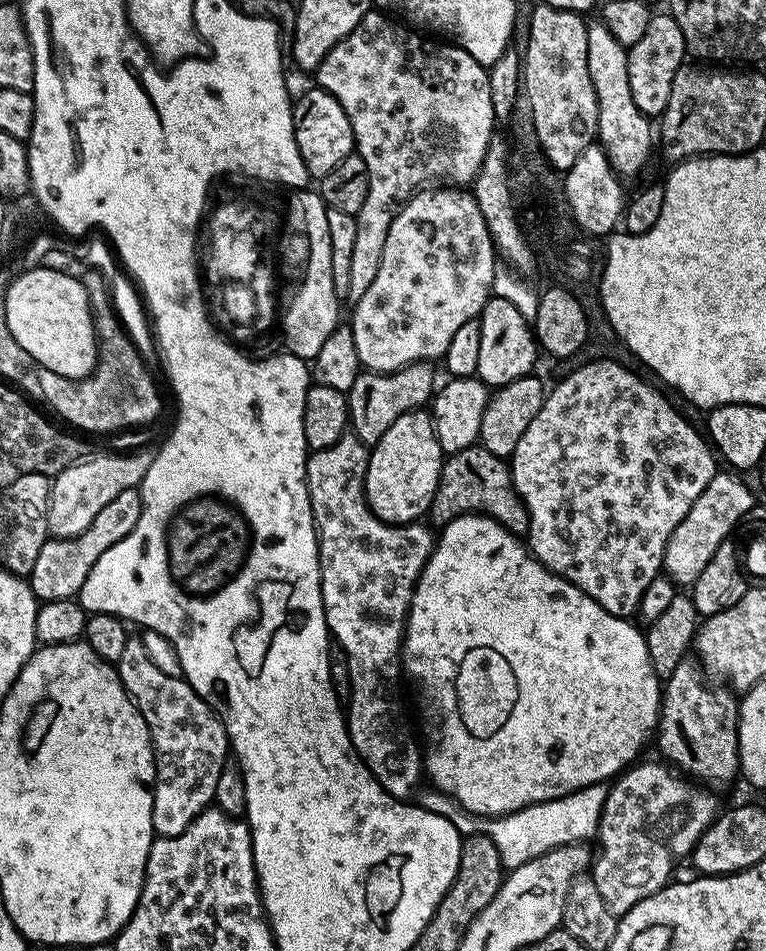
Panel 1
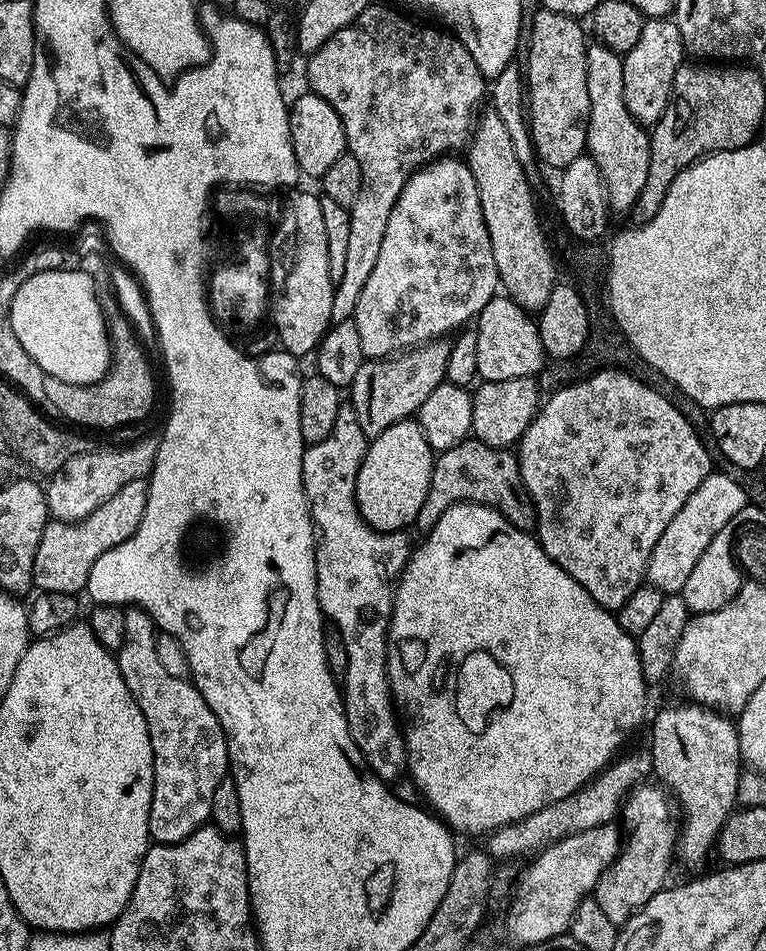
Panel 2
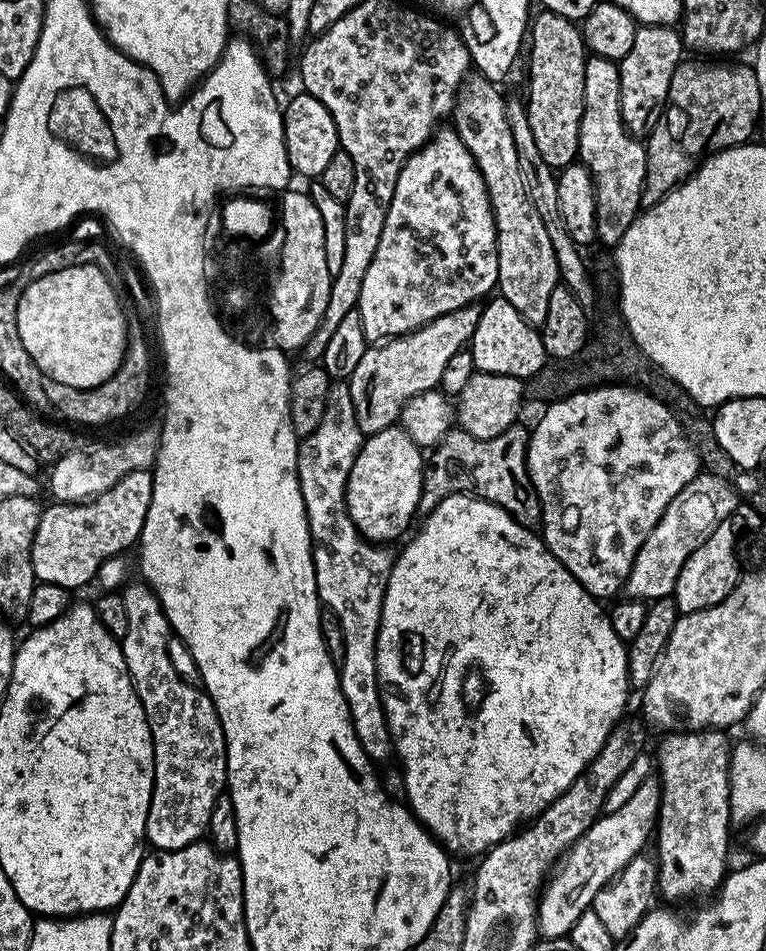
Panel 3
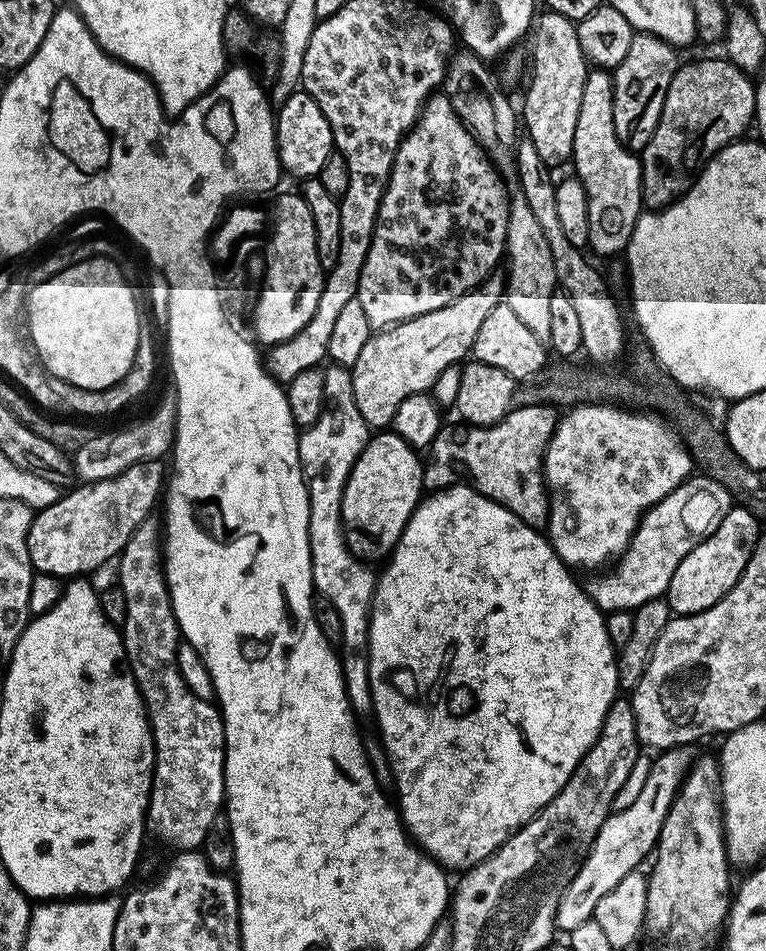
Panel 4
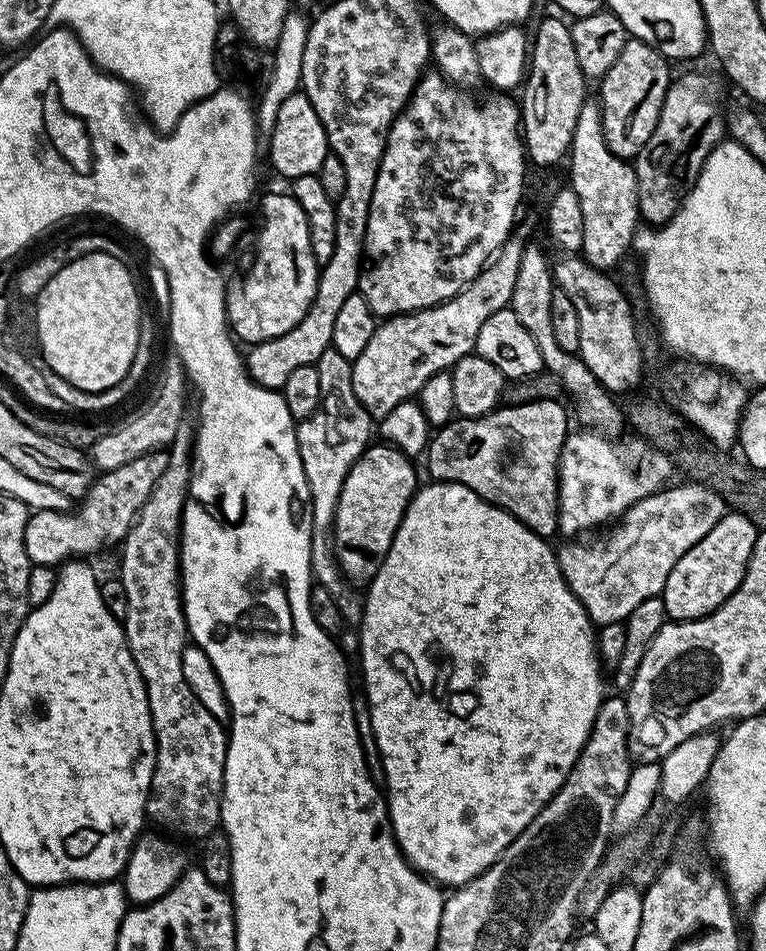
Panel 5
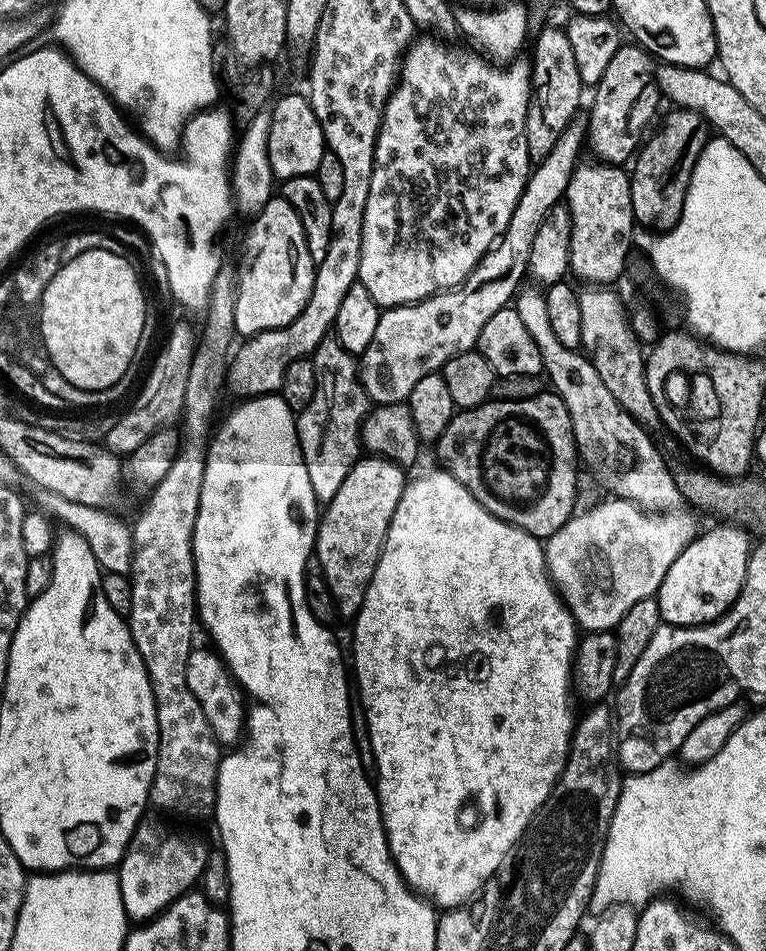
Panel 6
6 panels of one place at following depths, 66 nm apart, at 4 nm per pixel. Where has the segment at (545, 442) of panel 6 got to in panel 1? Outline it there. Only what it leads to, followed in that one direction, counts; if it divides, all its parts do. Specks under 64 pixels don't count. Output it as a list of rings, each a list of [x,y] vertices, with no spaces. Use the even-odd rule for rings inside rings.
[[[479,446],[458,450],[445,459],[432,499],[431,523],[440,526],[455,516],[464,516],[467,512],[488,516],[498,521],[506,530],[517,534],[528,531],[528,508],[512,484],[511,467],[501,457],[490,454],[490,450]]]

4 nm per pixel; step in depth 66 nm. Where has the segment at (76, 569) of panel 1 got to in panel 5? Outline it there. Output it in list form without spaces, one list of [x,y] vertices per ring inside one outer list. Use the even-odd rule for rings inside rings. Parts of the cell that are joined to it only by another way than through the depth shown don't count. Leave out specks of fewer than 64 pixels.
[[[157,450],[142,454],[112,472],[97,475],[82,498],[84,516],[72,516],[71,511],[33,511],[26,522],[24,539],[28,559],[33,564],[60,566],[73,557],[89,558],[111,544],[119,545],[131,530],[132,523],[140,517],[146,498],[150,498],[150,490],[154,490],[154,482],[158,482],[158,474],[166,470],[167,461],[167,451]]]

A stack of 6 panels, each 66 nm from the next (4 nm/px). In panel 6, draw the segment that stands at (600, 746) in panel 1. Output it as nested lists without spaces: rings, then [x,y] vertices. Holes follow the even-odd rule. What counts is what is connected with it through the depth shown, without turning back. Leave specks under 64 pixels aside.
[[[435,470],[428,472],[425,476],[420,476],[417,480],[409,479],[404,485],[404,493],[398,502],[398,510],[394,510],[394,518],[390,518],[390,530],[384,539],[384,545],[378,558],[378,566],[370,578],[370,586],[362,598],[362,606],[356,611],[352,628],[352,656],[350,652],[350,668],[354,673],[354,688],[360,691],[358,704],[364,707],[364,724],[368,727],[368,744],[372,747],[372,756],[376,759],[376,776],[374,772],[374,787],[376,797],[380,800],[380,813],[384,823],[384,833],[390,846],[392,860],[398,866],[402,878],[408,883],[408,887],[418,896],[423,896],[425,900],[431,902],[437,909],[447,910],[459,908],[467,905],[483,889],[484,885],[496,875],[496,871],[502,866],[502,862],[507,860],[512,854],[516,843],[524,837],[524,831],[528,829],[536,812],[548,801],[548,796],[552,793],[557,782],[560,781],[562,770],[568,761],[568,751],[572,745],[572,731],[576,729],[577,713],[572,713],[572,696],[574,697],[574,661],[576,658],[576,646],[578,643],[578,625],[572,616],[572,611],[567,608],[564,601],[560,599],[560,593],[556,590],[556,585],[548,577],[548,558],[544,554],[544,545],[535,536],[531,536],[526,530],[490,514],[458,478],[454,478],[448,472]]]

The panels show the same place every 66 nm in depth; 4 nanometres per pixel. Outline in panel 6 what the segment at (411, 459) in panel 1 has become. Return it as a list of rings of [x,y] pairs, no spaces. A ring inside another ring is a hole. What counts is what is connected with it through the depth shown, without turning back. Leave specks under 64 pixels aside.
[[[368,454],[356,461],[350,474],[346,474],[342,486],[338,486],[338,494],[334,494],[334,498],[327,501],[323,509],[316,529],[314,560],[320,563],[319,571],[328,584],[328,591],[336,599],[336,610],[341,617],[355,617],[356,611],[362,606],[362,598],[378,566],[380,551],[390,530],[390,518],[394,518],[394,510],[398,510],[398,502],[404,493],[405,483],[406,472],[400,465],[384,460],[380,456]]]

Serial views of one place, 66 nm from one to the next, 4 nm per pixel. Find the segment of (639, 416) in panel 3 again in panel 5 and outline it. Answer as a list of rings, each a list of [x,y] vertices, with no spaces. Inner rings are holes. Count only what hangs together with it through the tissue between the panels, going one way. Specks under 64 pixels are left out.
[[[569,431],[560,451],[560,501],[556,527],[561,537],[568,536],[564,538],[576,538],[588,534],[591,528],[603,529],[611,525],[642,498],[661,491],[674,476],[672,459],[663,452],[649,450],[643,439],[615,444],[612,441],[615,439],[599,431],[578,431]]]

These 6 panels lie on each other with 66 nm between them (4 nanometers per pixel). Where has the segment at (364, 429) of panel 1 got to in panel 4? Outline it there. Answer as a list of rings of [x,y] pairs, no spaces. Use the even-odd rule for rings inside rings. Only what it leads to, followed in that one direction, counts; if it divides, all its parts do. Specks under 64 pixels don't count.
[[[493,274],[487,276],[476,288],[454,298],[454,302],[442,306],[442,310],[430,310],[430,314],[415,316],[369,336],[366,346],[362,346],[362,354],[358,354],[358,362],[351,367],[354,402],[358,402],[358,410],[364,421],[368,423],[369,429],[387,429],[403,400],[419,392],[428,392],[432,383],[438,378],[438,374],[442,374],[442,370],[446,370],[446,366],[460,364],[471,353],[474,338],[478,334],[483,320],[490,315],[490,310],[494,310],[494,306],[501,304],[505,296],[505,277]]]

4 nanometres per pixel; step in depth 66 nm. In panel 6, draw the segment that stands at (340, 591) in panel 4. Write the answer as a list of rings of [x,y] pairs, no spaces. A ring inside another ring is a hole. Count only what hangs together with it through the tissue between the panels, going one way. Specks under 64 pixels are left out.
[[[335,338],[323,340],[310,359],[316,371],[316,393],[310,406],[306,406],[306,410],[296,416],[296,433],[300,439],[302,458],[306,462],[306,474],[310,474],[310,486],[314,486],[317,501],[327,502],[334,498],[334,494],[338,494],[338,486],[342,486],[346,474],[350,474],[356,461],[361,459],[360,433],[364,427],[364,419],[370,411],[370,401],[360,384],[357,357],[346,351]]]

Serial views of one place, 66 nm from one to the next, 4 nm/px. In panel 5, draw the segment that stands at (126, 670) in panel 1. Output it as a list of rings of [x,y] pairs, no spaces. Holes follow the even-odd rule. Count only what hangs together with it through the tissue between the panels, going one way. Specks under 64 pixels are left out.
[[[188,422],[180,424],[178,426],[178,434],[174,434],[172,443],[166,449],[168,454],[166,470],[162,470],[162,474],[158,474],[158,482],[154,482],[154,490],[150,490],[150,498],[146,498],[146,506],[142,506],[140,517],[132,523],[131,530],[128,531],[127,536],[122,541],[122,547],[119,549],[121,552],[118,579],[122,582],[122,586],[126,586],[126,595],[130,605],[126,610],[126,618],[122,621],[122,630],[126,634],[126,642],[128,643],[128,655],[134,658],[136,670],[142,674],[144,699],[152,711],[154,763],[152,766],[152,785],[146,794],[146,816],[151,823],[153,820],[160,827],[157,829],[163,830],[165,833],[173,834],[172,832],[177,832],[180,836],[203,838],[209,836],[211,832],[217,831],[220,824],[220,796],[224,792],[224,763],[226,762],[226,750],[228,749],[228,732],[222,721],[214,718],[214,714],[210,714],[210,710],[206,710],[206,706],[202,706],[202,702],[198,702],[198,698],[194,698],[194,690],[190,690],[190,686],[186,686],[186,678],[182,675],[182,654],[184,649],[189,647],[190,637],[186,626],[186,618],[184,617],[184,598],[180,587],[180,519],[184,513],[184,504],[188,501],[188,487],[192,481],[192,450],[195,446],[195,427]]]

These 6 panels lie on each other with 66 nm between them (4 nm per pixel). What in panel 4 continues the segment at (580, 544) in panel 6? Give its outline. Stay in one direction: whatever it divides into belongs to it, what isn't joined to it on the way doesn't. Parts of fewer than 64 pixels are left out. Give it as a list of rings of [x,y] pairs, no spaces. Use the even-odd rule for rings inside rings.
[[[696,474],[666,494],[662,502],[644,513],[628,548],[615,561],[614,567],[608,570],[613,572],[593,575],[596,577],[587,581],[588,597],[605,614],[632,612],[646,602],[661,599],[667,593],[670,578],[674,578],[674,570],[678,570],[678,562],[682,562],[682,558],[686,558],[694,546],[714,534],[714,530],[722,526],[722,518],[726,518],[728,511],[734,507],[728,490],[728,484],[719,484],[706,475]]]

